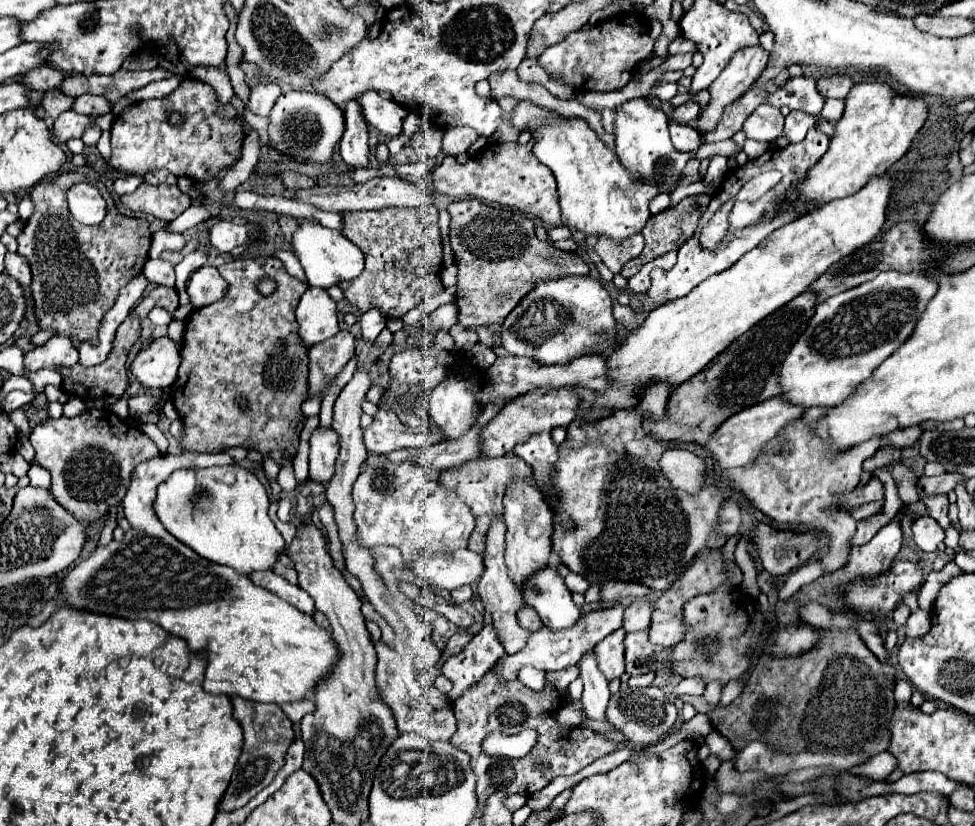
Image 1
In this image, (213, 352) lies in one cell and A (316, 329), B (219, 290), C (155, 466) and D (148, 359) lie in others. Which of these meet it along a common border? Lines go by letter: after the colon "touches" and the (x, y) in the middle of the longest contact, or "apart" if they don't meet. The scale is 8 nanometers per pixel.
A: touches (296, 323)
B: touches (221, 296)
C: touches (201, 452)
D: touches (178, 369)

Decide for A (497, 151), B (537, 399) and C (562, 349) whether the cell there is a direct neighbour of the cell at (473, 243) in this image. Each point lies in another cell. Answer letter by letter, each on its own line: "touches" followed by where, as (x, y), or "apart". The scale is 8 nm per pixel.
A: touches (494, 204)
B: apart
C: touches (549, 280)

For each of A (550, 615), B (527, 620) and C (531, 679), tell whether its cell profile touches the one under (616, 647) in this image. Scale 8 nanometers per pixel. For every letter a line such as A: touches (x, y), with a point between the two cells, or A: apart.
A: apart
B: apart
C: apart

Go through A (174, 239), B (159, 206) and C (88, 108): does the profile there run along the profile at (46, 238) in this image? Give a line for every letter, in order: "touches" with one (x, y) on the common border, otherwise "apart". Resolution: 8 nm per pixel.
A: touches (149, 246)
B: touches (120, 204)
C: apart

